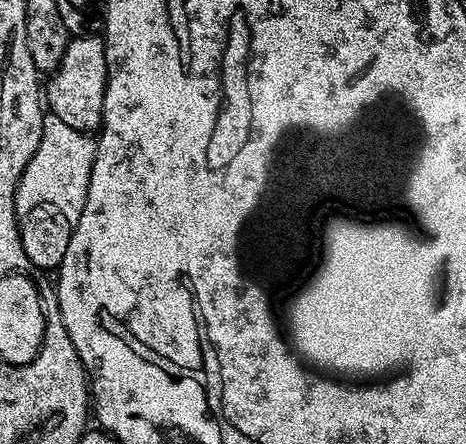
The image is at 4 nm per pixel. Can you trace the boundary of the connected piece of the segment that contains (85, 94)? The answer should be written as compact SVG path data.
M77 35L69 39L60 67L51 73L46 84L46 108L51 115L62 118L74 130L95 133L104 123L104 95L108 81L108 63L103 39L99 35Z

